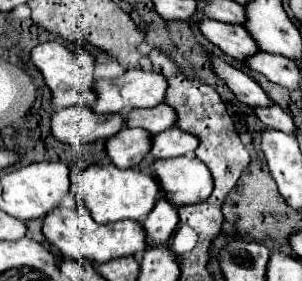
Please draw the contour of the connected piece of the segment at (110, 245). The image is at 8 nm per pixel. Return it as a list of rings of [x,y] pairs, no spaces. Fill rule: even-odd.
[[[76,205],[72,209],[68,207],[56,207],[52,213],[44,219],[44,235],[50,239],[52,245],[60,249],[62,255],[70,255],[76,261],[90,259],[92,263],[106,263],[116,257],[134,255],[138,251],[146,251],[146,231],[142,229],[142,223],[138,221],[118,221],[118,225],[98,225],[90,213]]]

